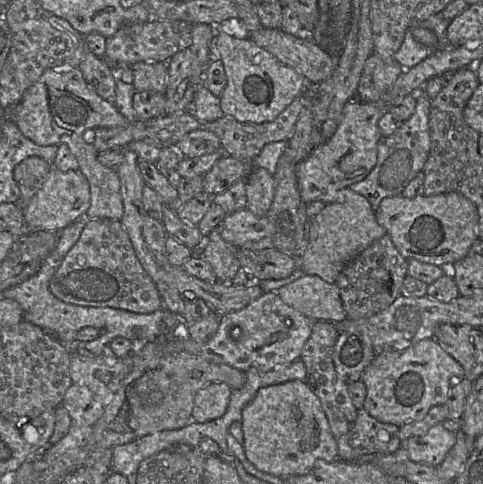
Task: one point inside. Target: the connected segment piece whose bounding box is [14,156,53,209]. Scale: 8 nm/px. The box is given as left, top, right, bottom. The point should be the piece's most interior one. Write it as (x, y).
(30, 174)

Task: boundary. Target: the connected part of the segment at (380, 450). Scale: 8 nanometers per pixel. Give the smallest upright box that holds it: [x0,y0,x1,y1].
[337,408,401,462]

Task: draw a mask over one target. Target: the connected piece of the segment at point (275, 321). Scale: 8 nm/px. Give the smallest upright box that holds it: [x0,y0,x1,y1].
[163,291,318,372]

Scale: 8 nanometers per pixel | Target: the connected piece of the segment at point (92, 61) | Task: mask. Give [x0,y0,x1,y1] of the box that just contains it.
[78,50,116,104]

